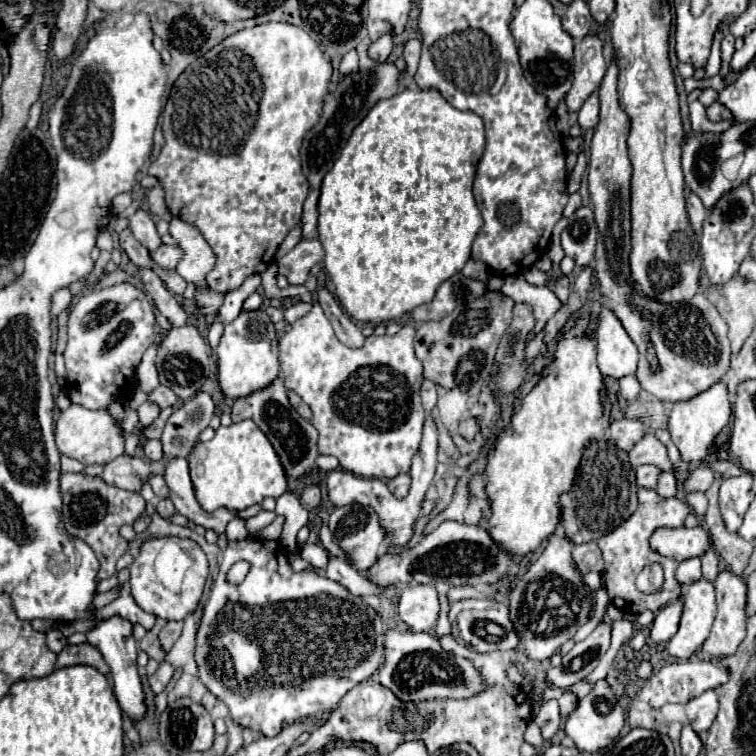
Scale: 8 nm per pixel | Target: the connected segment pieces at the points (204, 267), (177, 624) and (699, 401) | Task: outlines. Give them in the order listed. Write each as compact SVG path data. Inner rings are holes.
M174 217L170 221L170 235L174 235L178 239L178 245L184 249L184 257L178 263L176 271L188 283L195 283L200 287L207 288L206 273L214 267L216 259L214 259L210 245L202 237L202 233L194 225Z
M168 621L168 623L164 625L164 629L160 631L160 635L158 635L160 647L162 647L166 653L172 649L172 645L176 643L176 639L180 637L182 627L184 627L184 621Z
M724 381L714 383L708 391L702 391L700 395L692 397L688 401L674 403L670 417L668 417L668 431L670 431L670 439L674 441L674 445L678 447L680 455L686 463L690 463L690 461L696 463L706 457L706 451L712 445L714 437L726 427L730 413L732 413L732 409L730 409L730 399L728 399Z

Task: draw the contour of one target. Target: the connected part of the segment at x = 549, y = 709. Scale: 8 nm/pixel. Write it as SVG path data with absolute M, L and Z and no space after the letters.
M548 701L548 703L540 709L540 713L538 713L538 717L534 719L534 723L542 729L542 737L544 737L544 741L548 743L548 741L556 735L558 727L560 727L558 701Z

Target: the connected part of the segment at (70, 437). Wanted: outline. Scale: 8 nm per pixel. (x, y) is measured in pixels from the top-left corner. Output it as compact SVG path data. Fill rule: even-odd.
M70 405L66 411L60 413L60 417L56 421L56 445L58 445L60 453L74 457L80 463L106 465L124 453L124 431L106 409L92 411L86 407Z

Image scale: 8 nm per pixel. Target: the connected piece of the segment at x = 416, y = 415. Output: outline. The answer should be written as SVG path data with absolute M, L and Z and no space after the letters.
M314 303L314 307L304 317L294 321L292 329L280 337L280 375L284 377L286 389L296 391L310 405L314 413L310 421L320 433L320 453L334 455L344 469L358 477L376 477L386 481L408 473L412 457L418 451L426 413L418 393L424 381L422 363L416 359L412 341L414 327L404 325L402 331L394 337L370 335L366 337L362 349L350 349L336 339L334 329L318 303Z

